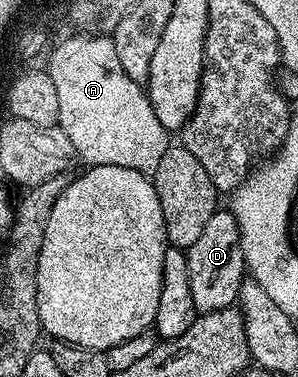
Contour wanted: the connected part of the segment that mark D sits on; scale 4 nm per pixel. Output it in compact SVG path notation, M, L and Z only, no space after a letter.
M219 208L214 211L208 224L204 224L204 232L200 232L196 244L186 250L186 259L188 281L192 287L192 304L196 304L199 315L211 314L237 303L240 284L247 277L248 271L242 251L240 228L229 209Z

